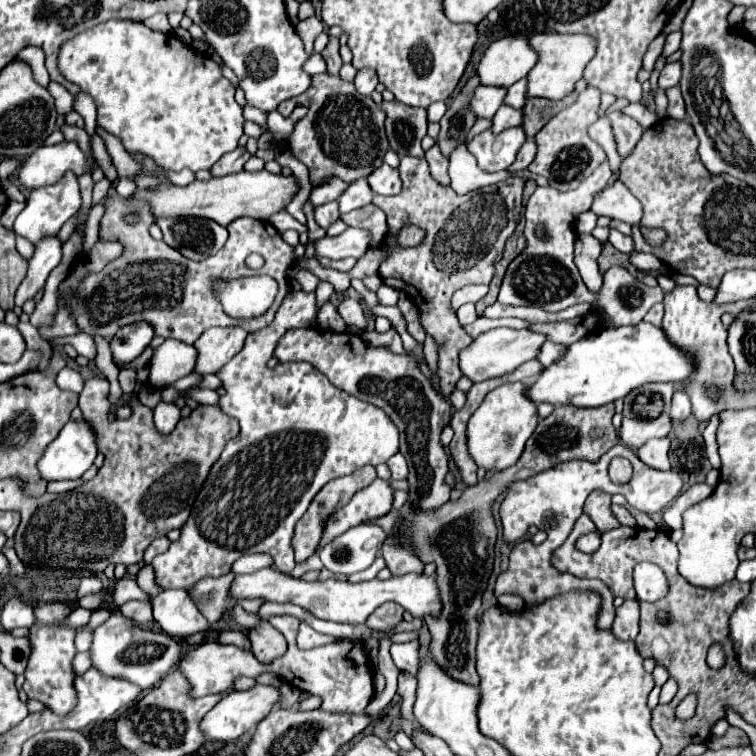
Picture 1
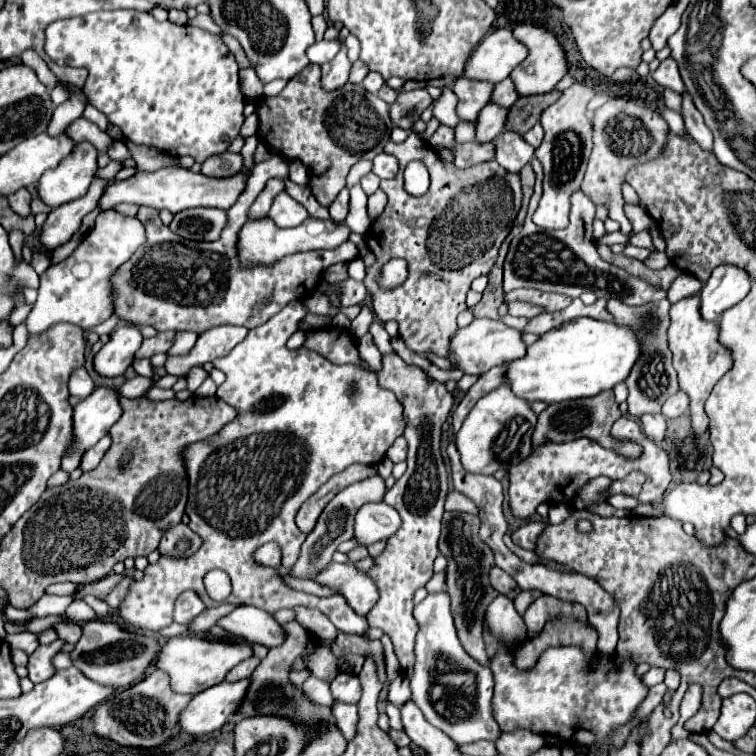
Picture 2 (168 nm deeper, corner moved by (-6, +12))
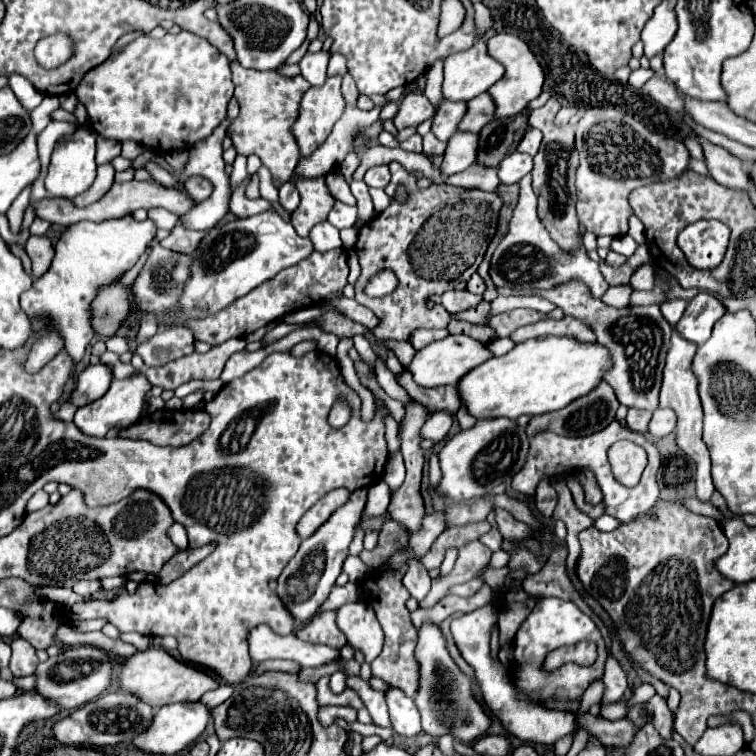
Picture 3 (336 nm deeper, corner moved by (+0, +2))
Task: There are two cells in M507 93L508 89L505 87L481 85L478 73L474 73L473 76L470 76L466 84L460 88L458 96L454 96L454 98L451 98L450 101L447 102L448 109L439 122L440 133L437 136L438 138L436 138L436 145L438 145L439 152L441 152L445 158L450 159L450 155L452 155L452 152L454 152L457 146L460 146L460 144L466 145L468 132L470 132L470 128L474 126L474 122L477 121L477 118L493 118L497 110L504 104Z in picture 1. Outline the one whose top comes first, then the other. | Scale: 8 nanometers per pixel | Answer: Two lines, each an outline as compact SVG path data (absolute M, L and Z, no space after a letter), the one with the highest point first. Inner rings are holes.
M474 73L460 88L458 96L447 102L448 109L439 122L440 133L436 138L439 152L447 159L450 159L457 146L466 145L468 132L477 121L470 103L478 86L481 86L480 77L478 73Z
M478 86L474 91L473 100L470 103L474 115L478 119L493 118L497 110L504 104L507 93L508 89L501 86Z

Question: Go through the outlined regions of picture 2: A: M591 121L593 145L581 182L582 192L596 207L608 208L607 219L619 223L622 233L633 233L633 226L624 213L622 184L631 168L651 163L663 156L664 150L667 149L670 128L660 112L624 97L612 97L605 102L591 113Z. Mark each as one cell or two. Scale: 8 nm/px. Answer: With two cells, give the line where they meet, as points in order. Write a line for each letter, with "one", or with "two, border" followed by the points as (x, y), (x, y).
A: one

